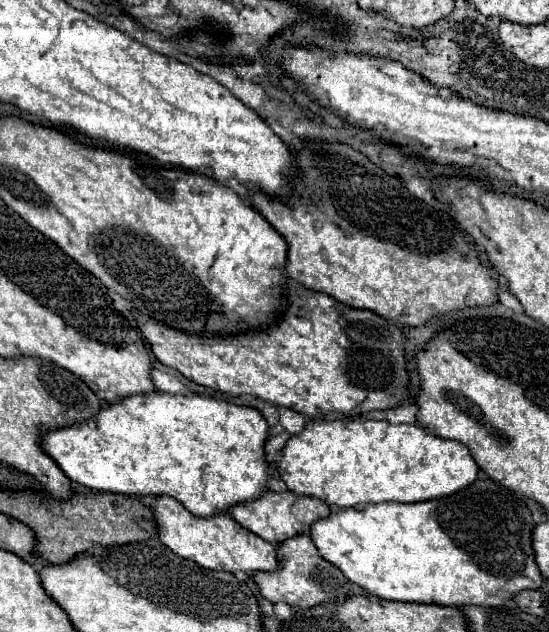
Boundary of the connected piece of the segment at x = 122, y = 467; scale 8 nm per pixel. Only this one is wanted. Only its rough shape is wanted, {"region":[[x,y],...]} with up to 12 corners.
{"region":[[132,394],[40,448],[92,490],[196,516],[268,490],[268,424]]}

